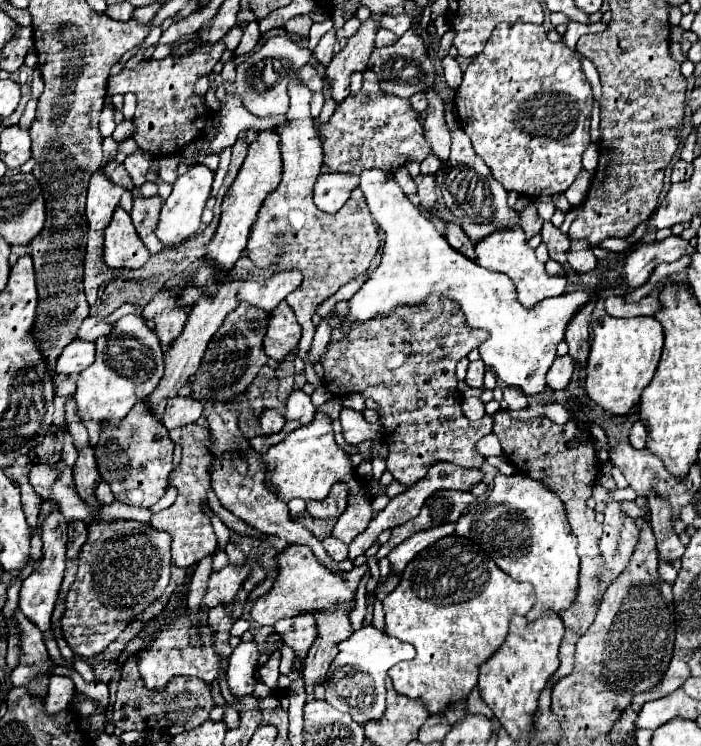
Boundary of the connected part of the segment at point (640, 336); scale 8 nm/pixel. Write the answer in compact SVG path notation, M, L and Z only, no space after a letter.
M605 316L591 324L593 342L585 364L585 394L609 414L627 414L651 382L661 358L663 330L655 318L613 318Z

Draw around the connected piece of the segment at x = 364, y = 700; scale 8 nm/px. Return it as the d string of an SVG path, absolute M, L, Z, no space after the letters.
M363 626L361 630L353 632L351 638L339 642L339 654L331 662L327 678L323 682L327 690L325 700L333 708L341 712L349 712L353 720L359 724L365 724L369 720L379 720L385 712L387 670L393 664L401 660L411 660L411 658L415 658L415 648L411 644L391 638L373 626Z

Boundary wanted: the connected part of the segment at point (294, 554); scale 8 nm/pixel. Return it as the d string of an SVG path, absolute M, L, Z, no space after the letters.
M297 544L287 546L285 550L281 550L277 554L277 578L275 578L271 590L253 602L251 618L255 622L259 622L261 626L273 626L277 620L301 614L303 610L307 610L307 612L331 610L337 606L353 608L355 592L357 592L359 580L365 572L367 572L367 566L353 568L343 578L343 576L337 576L331 570L327 570L323 564L319 564L307 546L297 546Z

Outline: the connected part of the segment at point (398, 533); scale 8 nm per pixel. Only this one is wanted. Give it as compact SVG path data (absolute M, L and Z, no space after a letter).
M437 490L437 492L433 492L425 500L419 516L415 516L413 520L391 530L391 538L383 546L379 546L379 552L375 554L375 558L377 560L385 558L391 552L391 548L399 546L403 540L407 540L409 536L413 536L421 530L437 528L437 526L447 524L447 522L457 522L457 518L465 512L465 508L475 498L477 496L473 496L469 492L459 492L459 490Z

